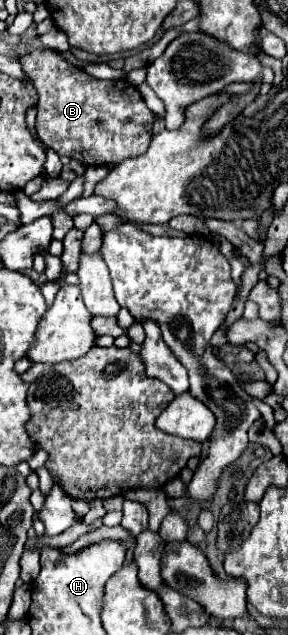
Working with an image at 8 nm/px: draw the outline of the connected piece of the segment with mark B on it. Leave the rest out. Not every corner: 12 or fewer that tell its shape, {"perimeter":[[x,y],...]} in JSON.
{"perimeter":[[21,58],[37,136],[87,166],[141,156],[155,114],[127,80]]}

